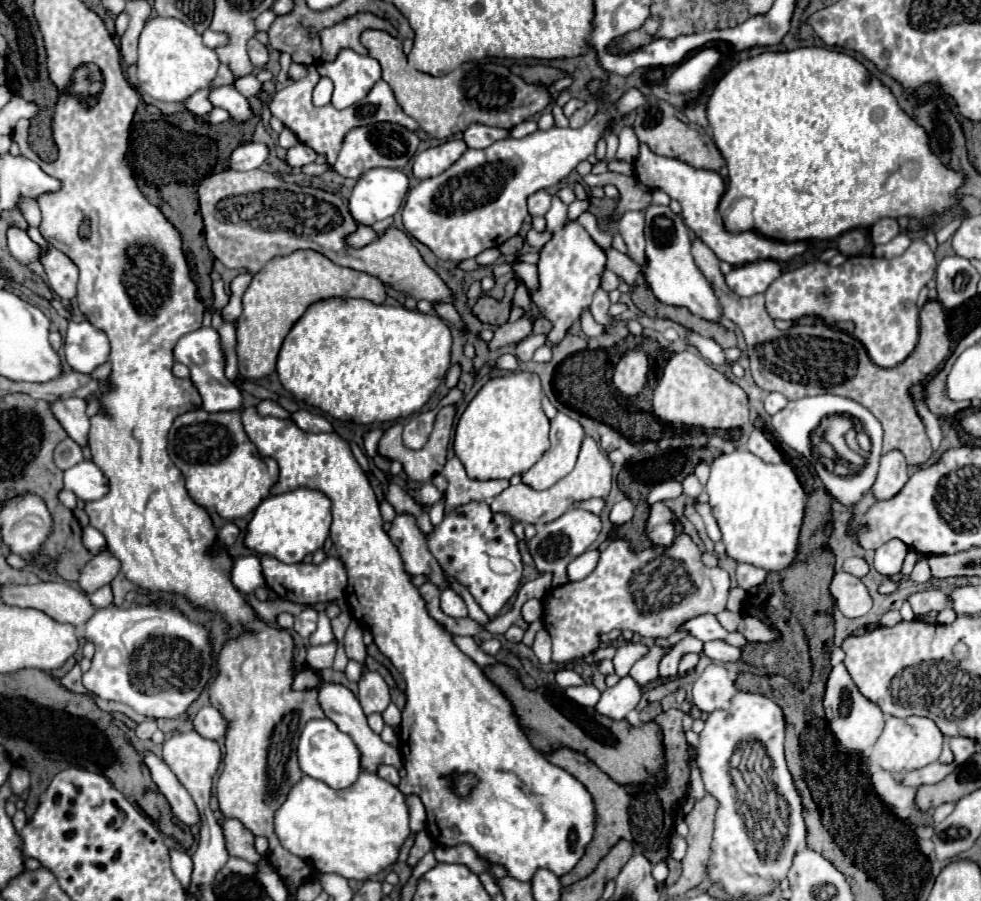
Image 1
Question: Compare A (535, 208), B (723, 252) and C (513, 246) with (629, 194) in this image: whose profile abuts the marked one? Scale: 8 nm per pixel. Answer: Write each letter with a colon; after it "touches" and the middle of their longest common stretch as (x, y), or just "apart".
A: apart
B: touches (642, 183)
C: apart

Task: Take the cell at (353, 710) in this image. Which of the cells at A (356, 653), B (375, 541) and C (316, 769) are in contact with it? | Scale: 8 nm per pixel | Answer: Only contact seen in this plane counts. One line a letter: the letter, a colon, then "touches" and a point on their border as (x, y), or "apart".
A: apart
B: touches (402, 756)
C: touches (348, 736)

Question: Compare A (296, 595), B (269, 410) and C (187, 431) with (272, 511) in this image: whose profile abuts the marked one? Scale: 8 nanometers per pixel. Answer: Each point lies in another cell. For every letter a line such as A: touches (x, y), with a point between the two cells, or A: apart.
A: touches (281, 560)
B: apart
C: touches (260, 503)

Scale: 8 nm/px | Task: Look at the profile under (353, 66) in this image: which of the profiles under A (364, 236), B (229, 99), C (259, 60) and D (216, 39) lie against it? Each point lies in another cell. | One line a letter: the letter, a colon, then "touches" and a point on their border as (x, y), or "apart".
A: apart
B: apart
C: apart
D: apart

